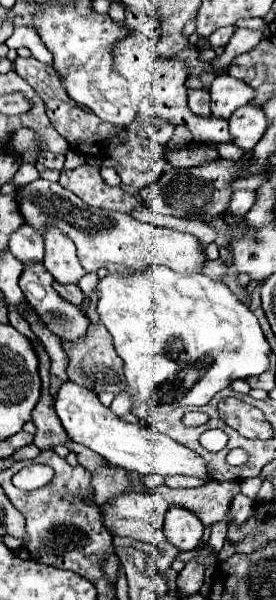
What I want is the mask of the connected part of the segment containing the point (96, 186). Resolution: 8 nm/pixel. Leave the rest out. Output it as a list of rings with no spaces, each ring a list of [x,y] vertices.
[[[87,164],[75,170],[63,170],[59,184],[77,194],[89,206],[117,210],[125,214],[131,214],[137,206],[141,206],[137,196],[121,190],[119,186],[107,186],[99,174],[99,168],[91,168]]]

